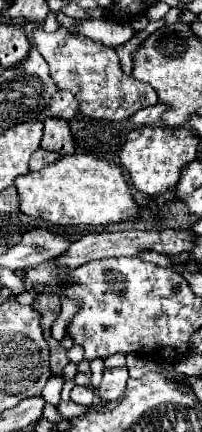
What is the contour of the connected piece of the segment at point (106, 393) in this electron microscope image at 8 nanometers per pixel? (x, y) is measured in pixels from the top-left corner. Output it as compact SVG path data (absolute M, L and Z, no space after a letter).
M109 368L103 372L103 380L97 386L97 394L101 400L117 400L127 384L127 368Z

